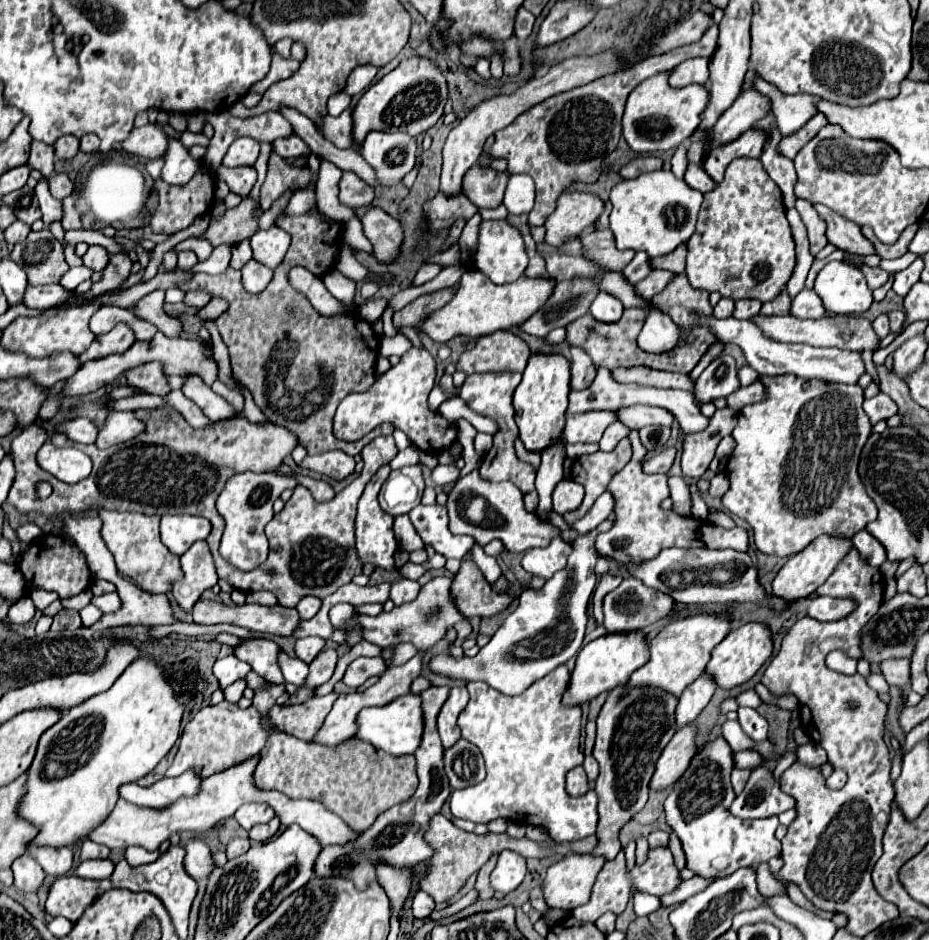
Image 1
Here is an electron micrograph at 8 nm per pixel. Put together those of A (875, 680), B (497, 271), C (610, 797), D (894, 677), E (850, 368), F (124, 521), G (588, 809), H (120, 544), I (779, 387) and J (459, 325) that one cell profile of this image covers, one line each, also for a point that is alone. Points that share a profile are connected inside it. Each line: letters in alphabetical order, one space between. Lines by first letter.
A
B
C
D
E
F H
G
I
J

